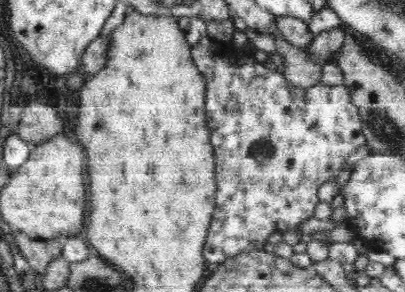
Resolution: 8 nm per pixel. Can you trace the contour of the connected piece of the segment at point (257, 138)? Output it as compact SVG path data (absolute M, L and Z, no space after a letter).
M181 17L178 19L178 25L185 32L186 41L191 45L191 56L194 59L195 66L204 77L207 84L206 90L206 112L207 112L207 128L210 130L210 143L214 150L215 159L215 178L217 185L215 210L212 214L211 224L203 246L202 256L205 262L221 264L223 261L229 260L231 257L237 257L239 253L245 253L253 249L263 249L269 244L268 236L275 232L285 232L285 230L295 230L299 222L307 220L313 216L315 206L320 202L318 197L319 187L329 180L334 180L336 176L346 168L345 161L349 158L349 154L353 150L357 150L359 146L365 144L365 135L363 135L361 119L357 105L353 103L351 93L347 86L327 86L317 84L309 89L301 89L292 86L286 81L286 78L277 70L267 69L264 64L246 53L245 50L239 49L233 42L218 43L207 33L208 22L199 17Z

